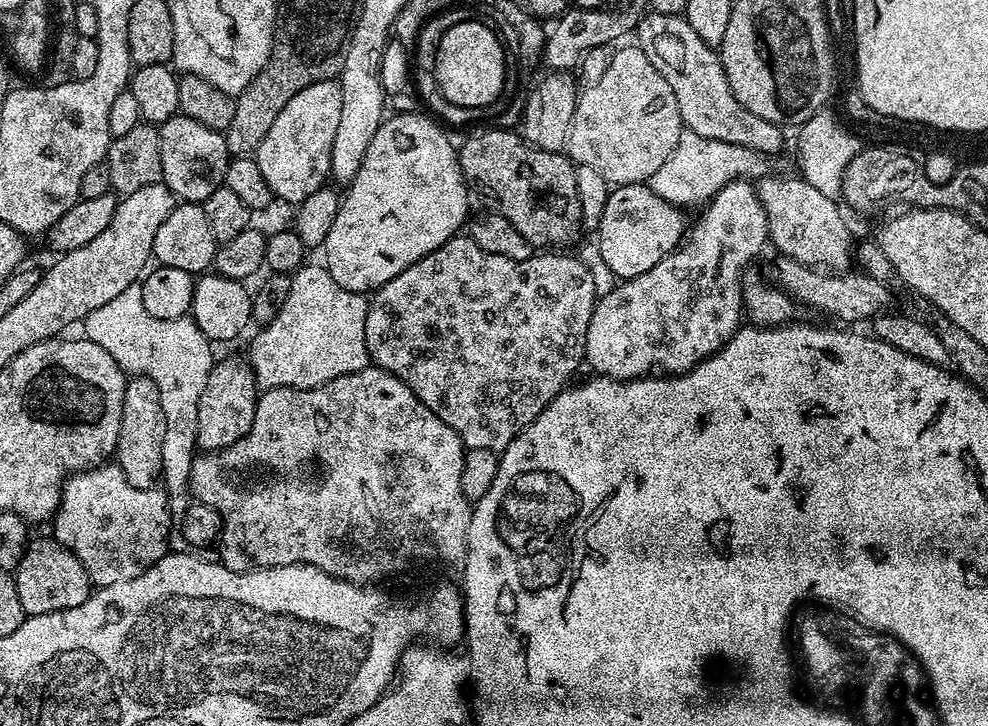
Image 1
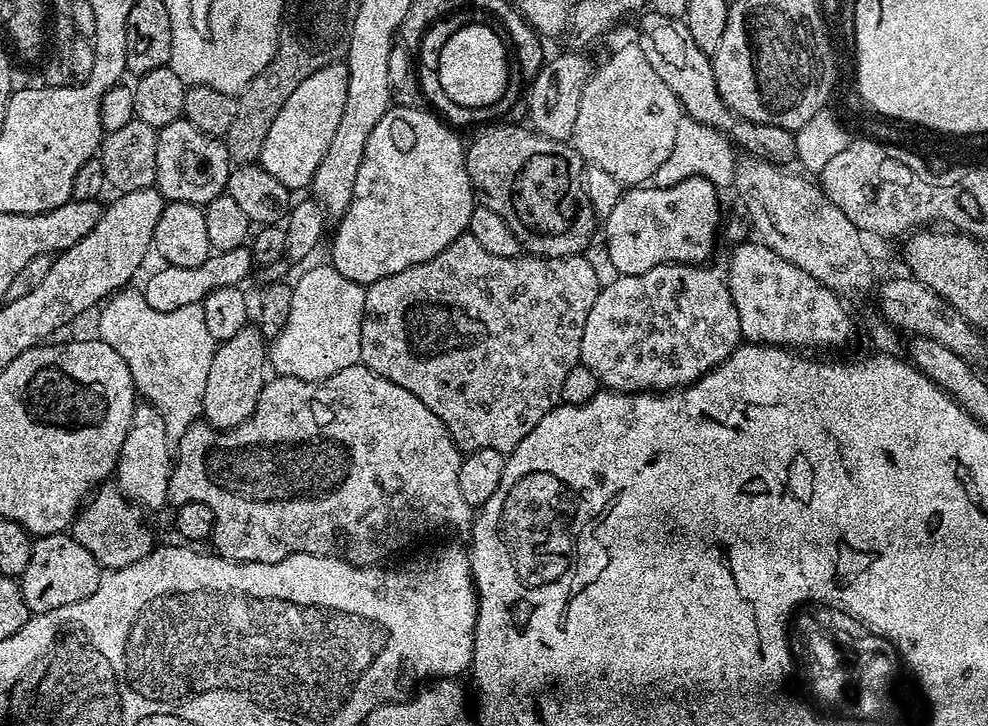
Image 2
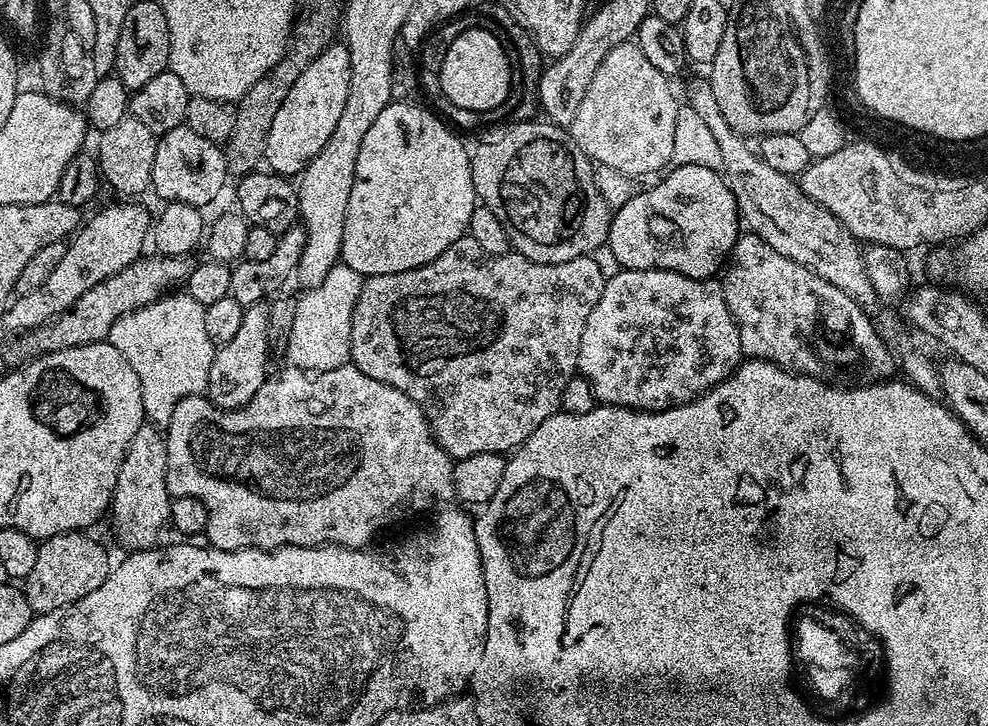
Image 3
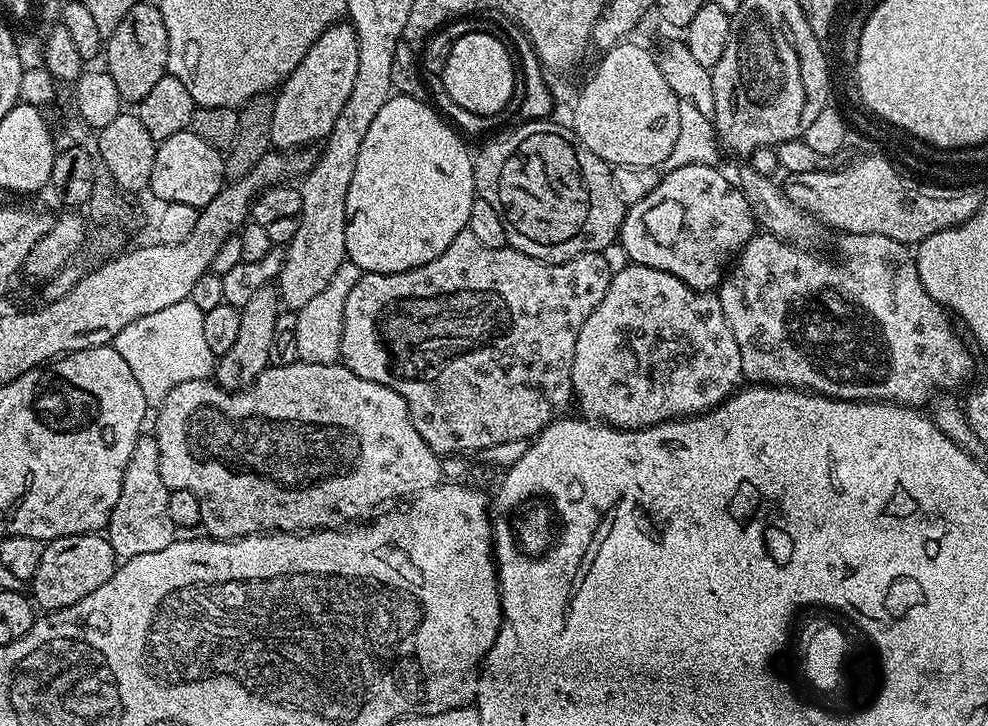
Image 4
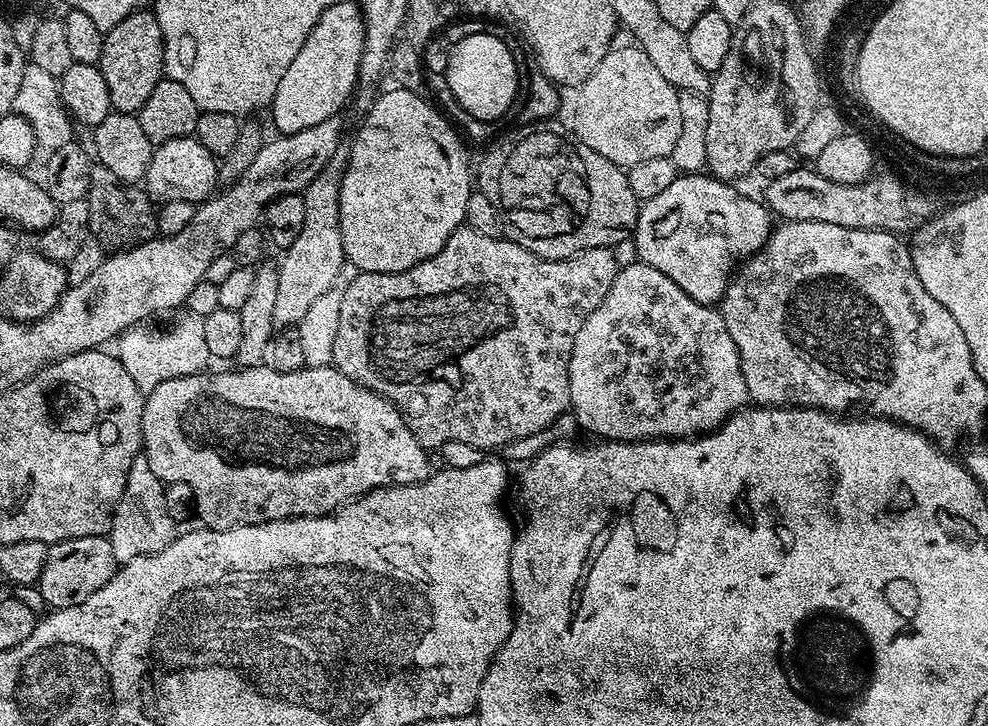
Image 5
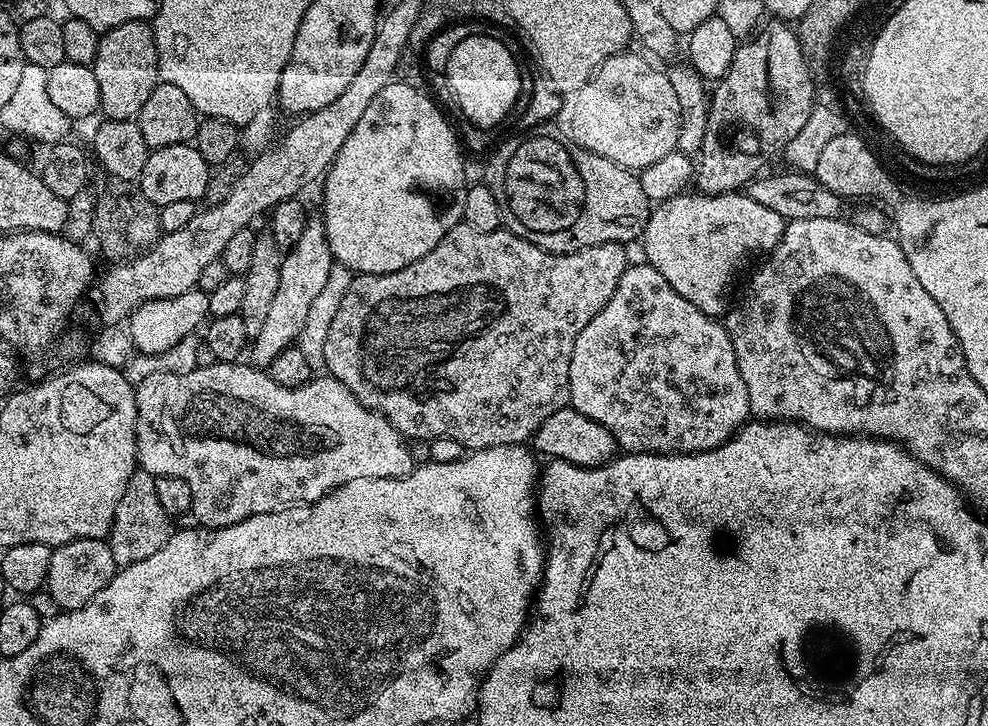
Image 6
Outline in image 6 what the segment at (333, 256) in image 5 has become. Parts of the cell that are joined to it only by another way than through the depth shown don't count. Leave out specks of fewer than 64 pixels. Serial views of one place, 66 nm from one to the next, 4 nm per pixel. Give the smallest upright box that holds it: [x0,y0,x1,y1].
[250,219,333,369]

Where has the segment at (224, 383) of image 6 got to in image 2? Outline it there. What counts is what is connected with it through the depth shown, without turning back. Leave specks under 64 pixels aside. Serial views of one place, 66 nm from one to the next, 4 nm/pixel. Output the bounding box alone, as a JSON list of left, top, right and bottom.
[168,364,474,566]

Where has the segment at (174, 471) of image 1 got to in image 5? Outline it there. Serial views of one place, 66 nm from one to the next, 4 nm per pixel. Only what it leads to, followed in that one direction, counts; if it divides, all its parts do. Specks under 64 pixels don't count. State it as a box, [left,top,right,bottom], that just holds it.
[116,314,212,393]

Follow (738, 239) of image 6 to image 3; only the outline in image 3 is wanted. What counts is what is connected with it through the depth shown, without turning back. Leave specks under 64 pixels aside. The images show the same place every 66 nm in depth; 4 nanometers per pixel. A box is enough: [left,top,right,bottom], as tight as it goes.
[607,164,742,280]

